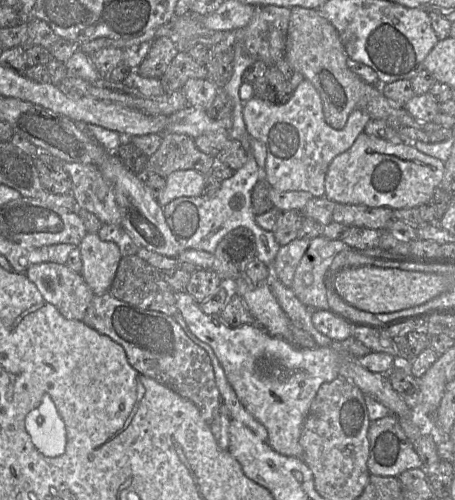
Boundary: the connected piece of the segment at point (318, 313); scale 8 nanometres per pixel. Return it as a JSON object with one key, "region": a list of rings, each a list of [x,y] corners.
{"region":[[[312,309],[311,319],[314,327],[323,335],[329,337],[333,343],[347,343],[353,338],[353,327],[356,326],[349,318],[327,310]]]}

